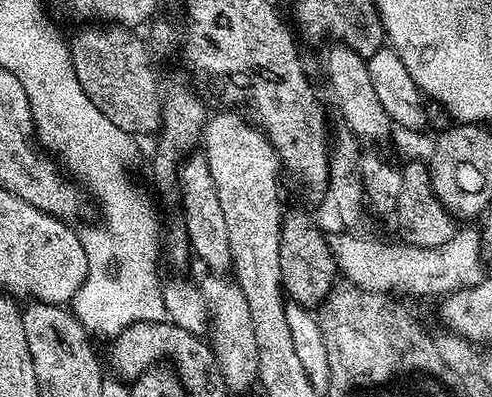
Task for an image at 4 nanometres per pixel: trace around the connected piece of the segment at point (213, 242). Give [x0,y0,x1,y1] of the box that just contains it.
[178,152,231,272]

